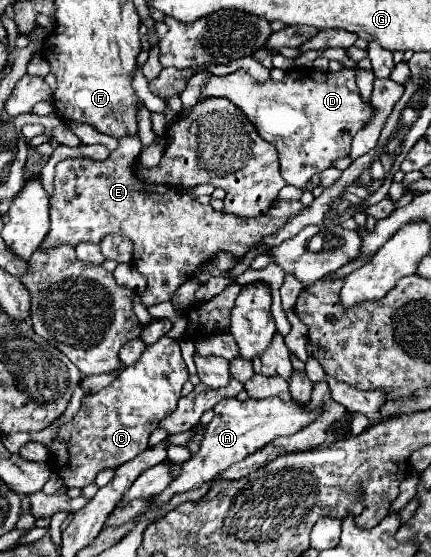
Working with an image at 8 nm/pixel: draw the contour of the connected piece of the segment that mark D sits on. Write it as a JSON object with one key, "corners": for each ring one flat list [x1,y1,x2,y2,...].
{"corners":[[294,68,280,82,272,78,258,82,246,70,238,70,202,84,200,100,226,98,240,108,254,122,258,134,276,146,282,178,292,186,304,188,316,172,330,168,338,158,350,154,354,134,372,118,372,106,362,102,354,74,354,68,342,68,334,74]]}

